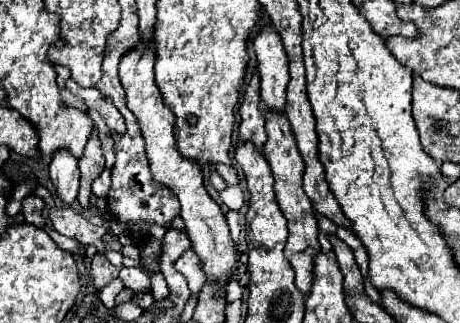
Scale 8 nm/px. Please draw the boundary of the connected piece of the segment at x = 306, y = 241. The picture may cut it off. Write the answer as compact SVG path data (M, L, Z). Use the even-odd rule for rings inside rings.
M266 111L266 135L268 135L268 141L264 145L264 157L274 173L276 201L280 205L280 211L288 219L288 241L286 241L284 255L296 273L298 291L302 291L302 295L308 297L308 289L312 289L312 265L314 265L314 257L320 251L320 243L318 243L318 223L314 217L314 209L312 209L308 195L302 189L304 161L298 153L298 147L296 147L286 115Z

